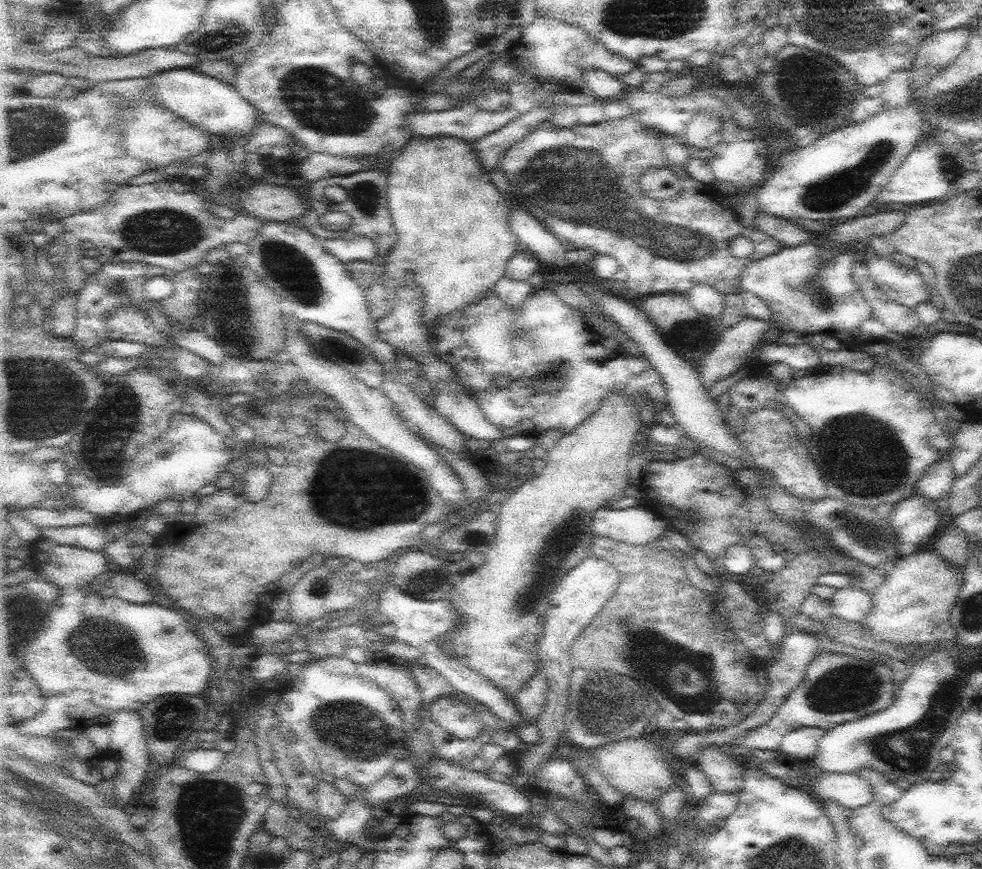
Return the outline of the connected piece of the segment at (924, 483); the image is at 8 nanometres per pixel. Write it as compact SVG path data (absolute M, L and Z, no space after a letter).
M946 455L927 468L924 476L917 482L916 493L923 494L930 500L940 500L943 503L951 492L954 481L955 472L949 455Z

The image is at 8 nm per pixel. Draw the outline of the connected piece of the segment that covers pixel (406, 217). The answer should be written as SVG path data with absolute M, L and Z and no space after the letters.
M413 136L404 147L402 156L387 169L389 212L397 234L396 244L388 253L380 275L393 302L395 292L412 279L421 288L423 323L431 338L436 339L435 324L444 316L475 303L505 275L507 264L519 248L519 238L510 228L508 213L516 199L506 200L492 183L487 168L474 152L473 142L454 136Z

